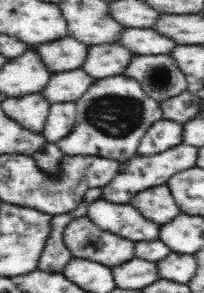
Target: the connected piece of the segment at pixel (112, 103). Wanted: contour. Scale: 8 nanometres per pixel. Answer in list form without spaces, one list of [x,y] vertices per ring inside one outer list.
[[[124,75],[93,80],[74,103],[77,107],[76,123],[69,136],[56,143],[61,152],[68,155],[128,161],[137,155],[139,143],[150,125],[163,118],[159,102],[146,95],[138,81]]]

